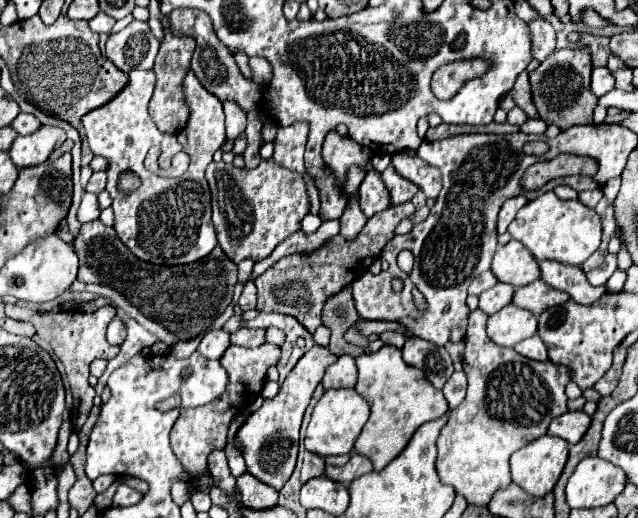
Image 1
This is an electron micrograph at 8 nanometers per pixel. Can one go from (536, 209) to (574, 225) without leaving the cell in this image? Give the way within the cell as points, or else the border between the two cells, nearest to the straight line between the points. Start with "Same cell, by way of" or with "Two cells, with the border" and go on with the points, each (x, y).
Same cell, by way of (573, 231)

